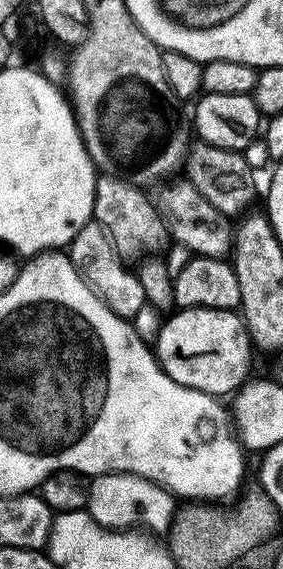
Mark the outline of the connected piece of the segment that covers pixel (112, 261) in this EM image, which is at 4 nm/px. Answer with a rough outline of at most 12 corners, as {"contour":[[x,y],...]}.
{"contour":[[92,219],[68,256],[98,298],[132,319],[147,305],[137,272]]}

